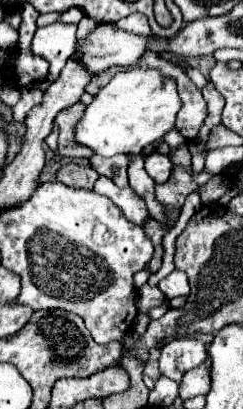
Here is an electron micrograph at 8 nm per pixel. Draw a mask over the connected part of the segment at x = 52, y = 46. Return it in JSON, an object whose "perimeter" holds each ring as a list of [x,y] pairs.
{"perimeter":[[[53,23],[47,27],[41,27],[35,31],[35,37],[31,41],[31,53],[45,57],[51,67],[49,67],[49,77],[45,79],[43,91],[59,77],[59,71],[65,67],[67,59],[73,53],[73,43],[75,39],[75,25],[63,25],[63,23]]]}

